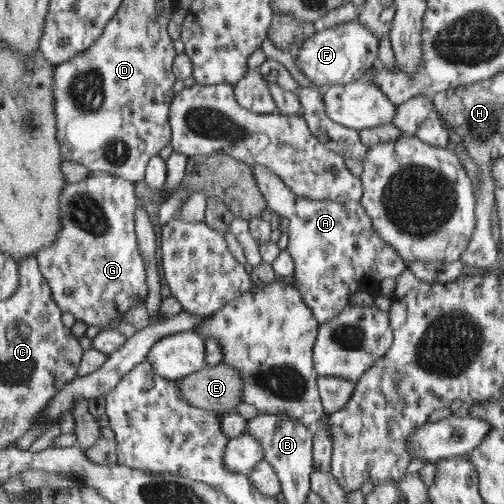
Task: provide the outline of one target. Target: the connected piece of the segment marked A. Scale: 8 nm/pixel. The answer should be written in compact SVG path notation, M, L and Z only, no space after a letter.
M254 164L252 172L260 192L267 198L268 208L290 223L285 250L295 264L292 277L319 324L335 318L350 306L352 294L368 292L373 295L379 291L384 278L400 277L408 269L404 257L376 233L373 220L361 201L343 203L301 197L266 166Z

